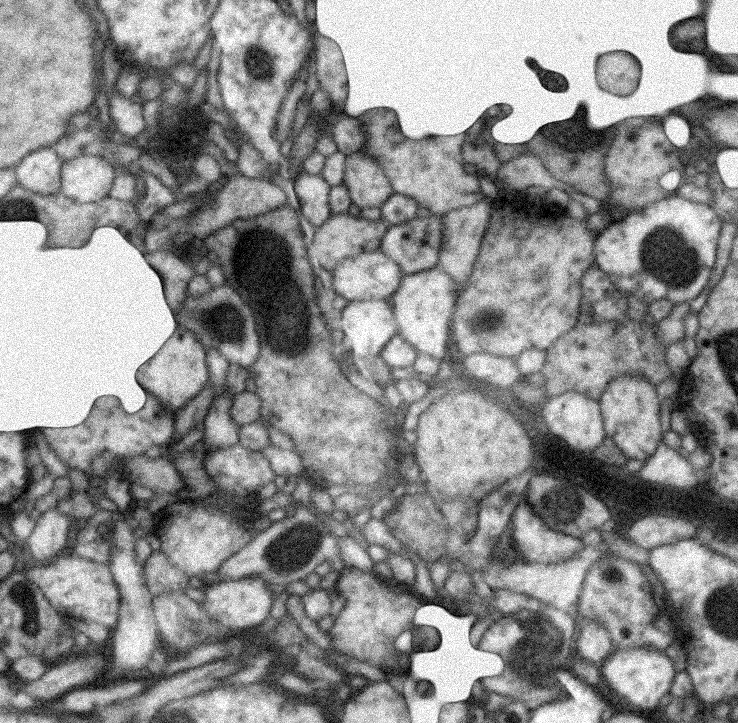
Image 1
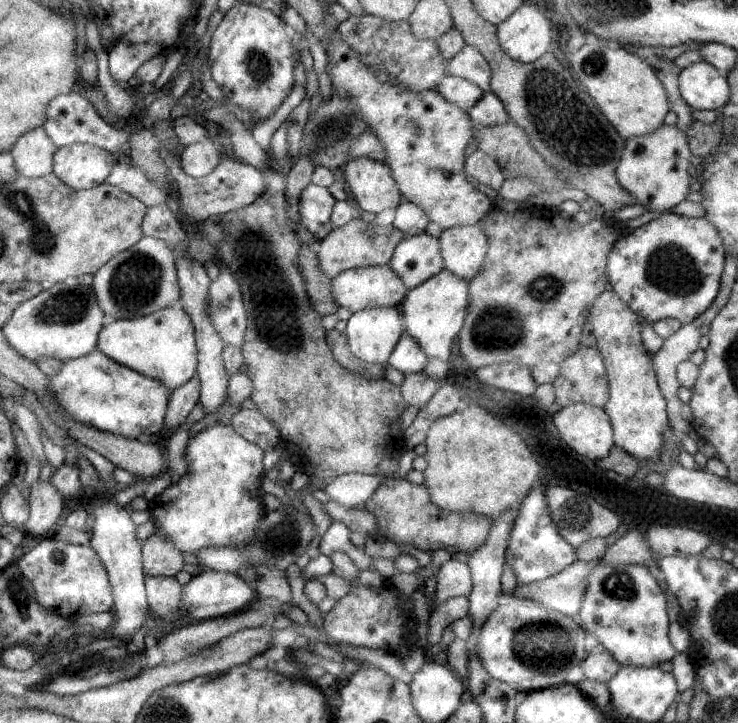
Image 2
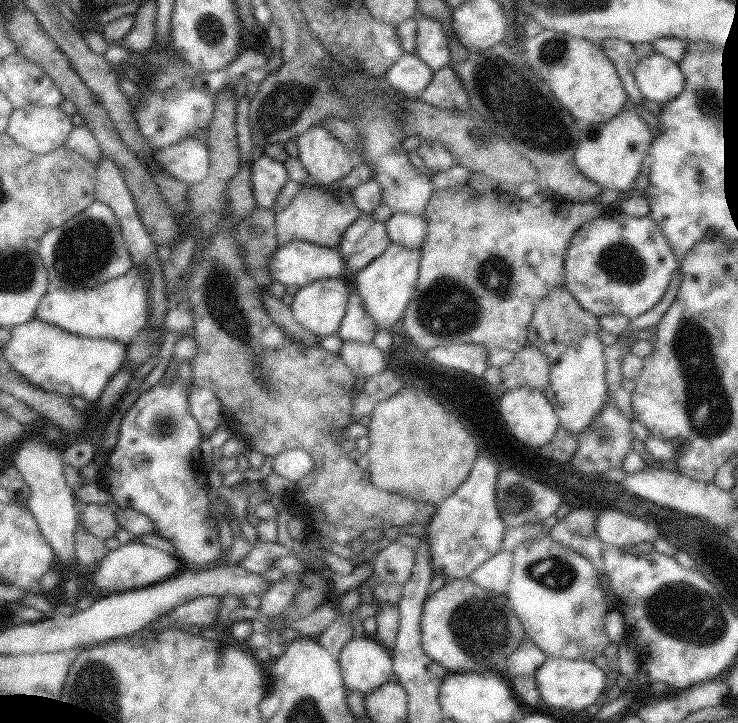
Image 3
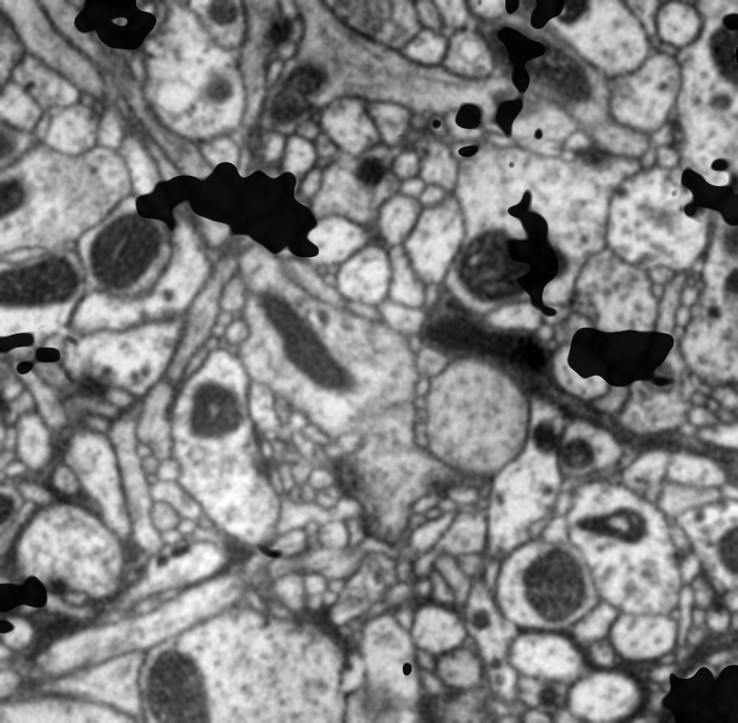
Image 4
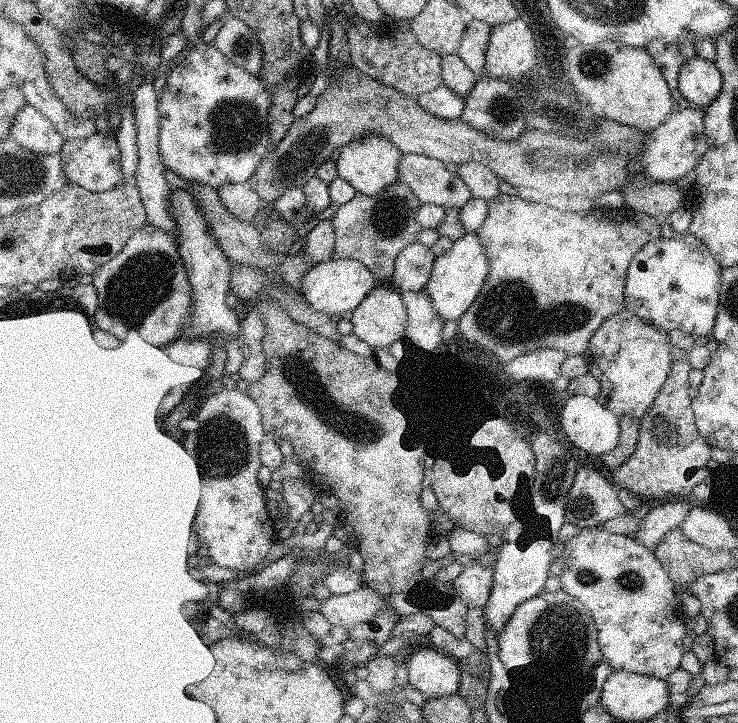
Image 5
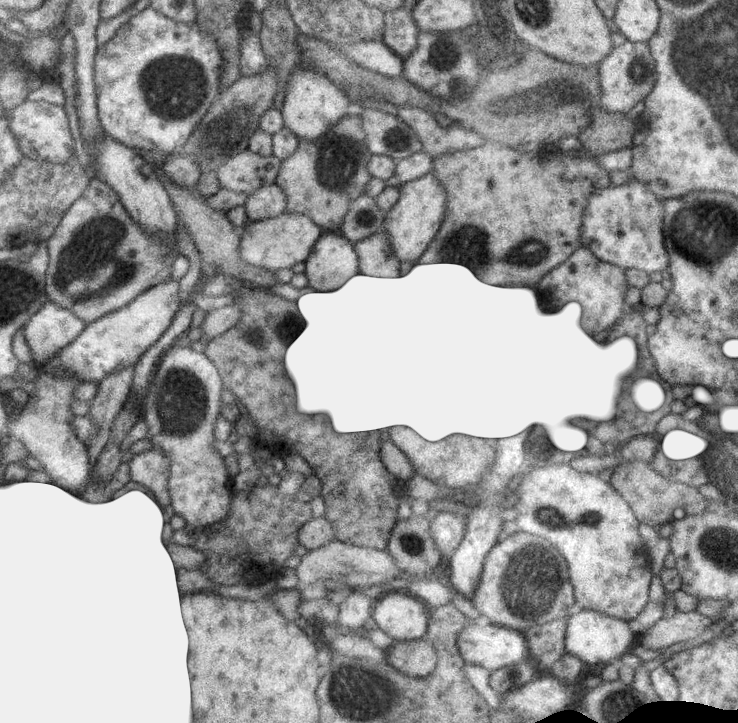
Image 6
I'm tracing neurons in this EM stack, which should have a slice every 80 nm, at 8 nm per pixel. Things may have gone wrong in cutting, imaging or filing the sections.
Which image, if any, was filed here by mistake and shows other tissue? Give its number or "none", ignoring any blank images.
none

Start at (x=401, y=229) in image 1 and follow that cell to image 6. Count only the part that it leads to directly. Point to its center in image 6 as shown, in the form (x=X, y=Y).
(x=364, y=218)

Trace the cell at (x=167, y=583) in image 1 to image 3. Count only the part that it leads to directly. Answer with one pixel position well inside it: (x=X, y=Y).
(x=101, y=521)

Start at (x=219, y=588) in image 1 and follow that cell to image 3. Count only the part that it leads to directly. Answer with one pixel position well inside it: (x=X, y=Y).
(x=133, y=566)

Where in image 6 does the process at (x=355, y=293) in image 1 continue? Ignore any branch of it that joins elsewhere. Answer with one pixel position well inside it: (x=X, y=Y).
(x=274, y=244)

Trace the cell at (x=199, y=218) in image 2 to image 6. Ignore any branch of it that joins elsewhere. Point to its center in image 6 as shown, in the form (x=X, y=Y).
(x=183, y=170)

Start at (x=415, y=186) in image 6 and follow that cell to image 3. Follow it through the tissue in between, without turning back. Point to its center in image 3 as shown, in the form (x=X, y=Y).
(x=387, y=284)

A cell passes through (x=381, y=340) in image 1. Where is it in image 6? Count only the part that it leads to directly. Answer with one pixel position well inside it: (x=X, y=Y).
(x=333, y=266)

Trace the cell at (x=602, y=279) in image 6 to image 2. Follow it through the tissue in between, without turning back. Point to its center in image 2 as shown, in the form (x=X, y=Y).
(x=638, y=412)

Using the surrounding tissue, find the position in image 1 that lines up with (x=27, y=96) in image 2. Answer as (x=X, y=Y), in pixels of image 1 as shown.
(x=34, y=109)

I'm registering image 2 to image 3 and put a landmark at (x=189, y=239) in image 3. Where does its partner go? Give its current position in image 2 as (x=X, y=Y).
(x=240, y=268)

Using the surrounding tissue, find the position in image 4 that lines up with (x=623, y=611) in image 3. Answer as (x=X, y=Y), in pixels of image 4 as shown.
(x=691, y=558)

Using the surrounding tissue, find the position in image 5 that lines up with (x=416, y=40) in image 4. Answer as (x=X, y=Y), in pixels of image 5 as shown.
(x=438, y=90)

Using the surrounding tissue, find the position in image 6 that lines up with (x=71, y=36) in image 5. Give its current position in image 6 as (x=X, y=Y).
(x=7, y=5)

